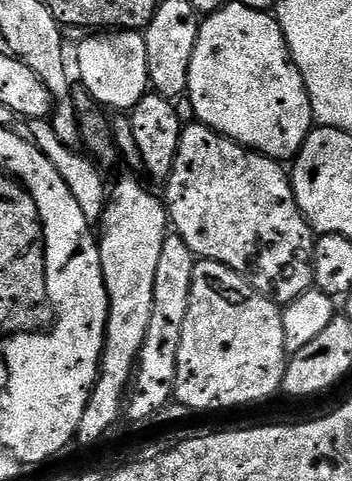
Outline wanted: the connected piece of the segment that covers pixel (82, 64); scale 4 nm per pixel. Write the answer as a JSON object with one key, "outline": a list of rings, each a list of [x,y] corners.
{"outline":[[[116,30],[93,33],[86,37],[89,38],[83,40],[77,49],[80,84],[83,84],[95,99],[106,103],[110,108],[123,107],[125,111],[134,109],[150,88],[143,33],[138,30]]]}

